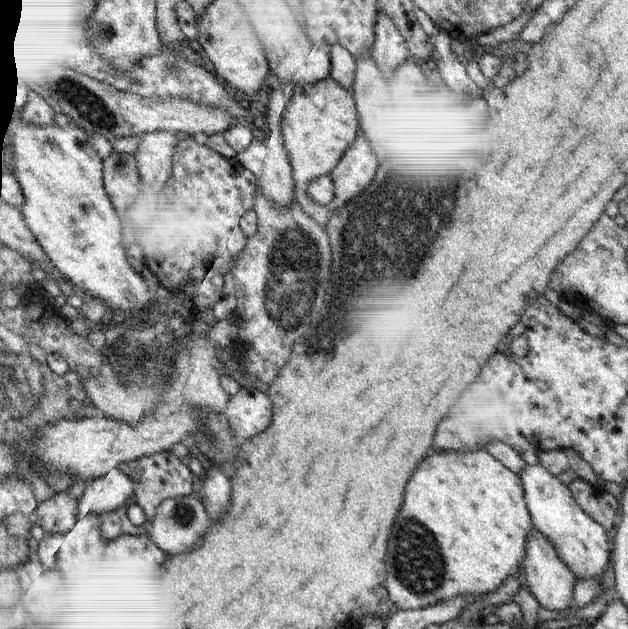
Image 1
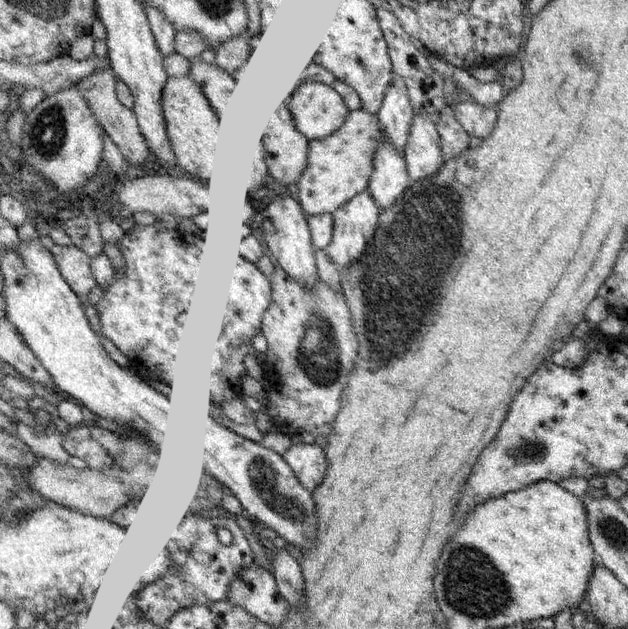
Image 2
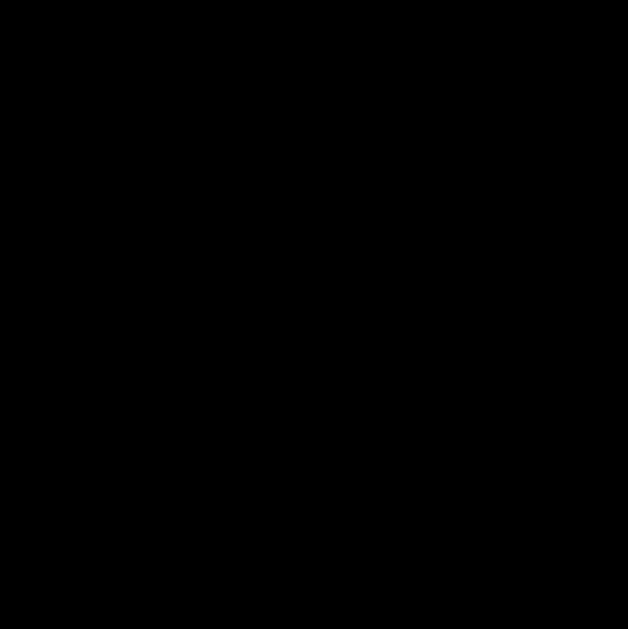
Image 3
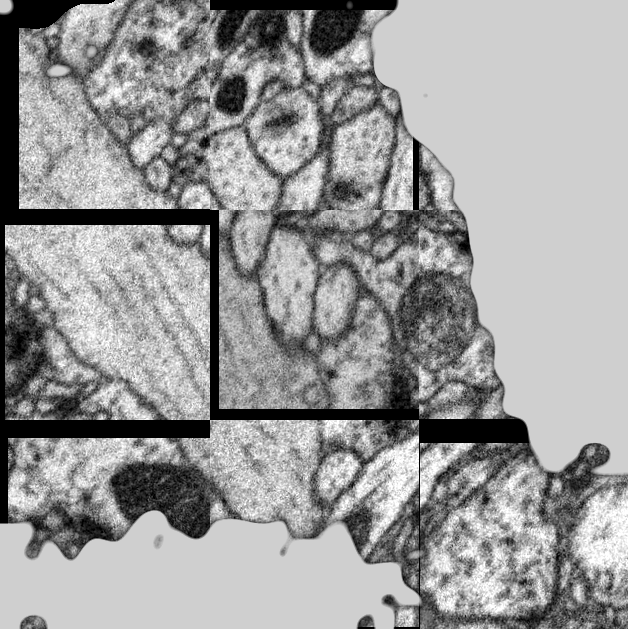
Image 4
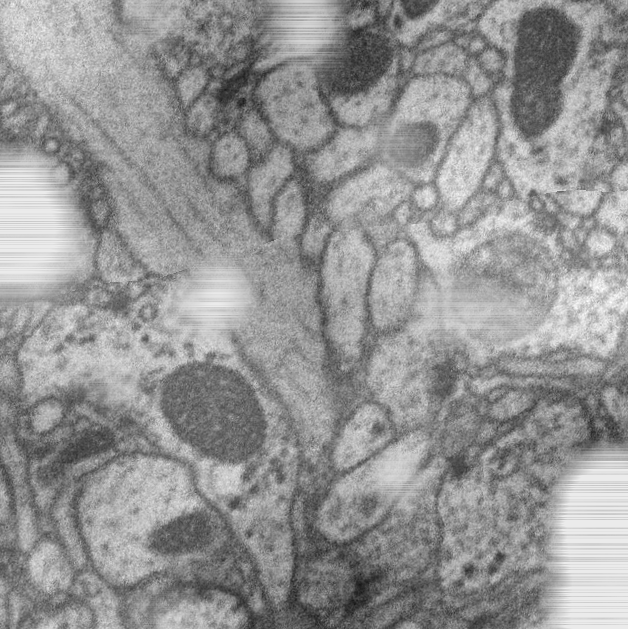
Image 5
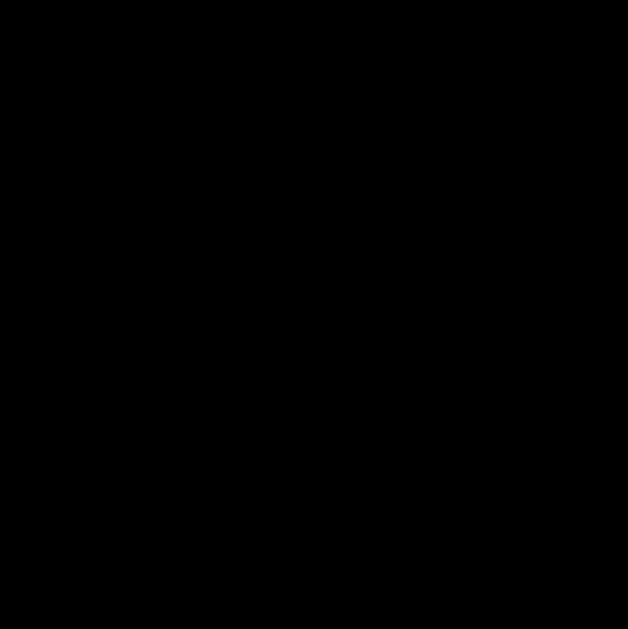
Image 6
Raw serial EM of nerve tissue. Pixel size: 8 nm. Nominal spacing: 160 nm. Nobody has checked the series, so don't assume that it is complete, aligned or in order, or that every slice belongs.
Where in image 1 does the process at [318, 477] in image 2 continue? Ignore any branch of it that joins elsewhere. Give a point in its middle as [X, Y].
[248, 412]

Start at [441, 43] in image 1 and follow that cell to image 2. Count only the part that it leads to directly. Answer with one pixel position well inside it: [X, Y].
[478, 122]

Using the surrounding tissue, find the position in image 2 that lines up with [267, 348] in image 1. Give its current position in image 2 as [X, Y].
[308, 394]

